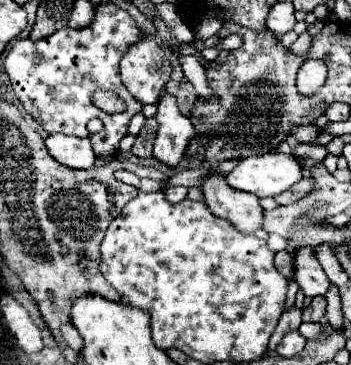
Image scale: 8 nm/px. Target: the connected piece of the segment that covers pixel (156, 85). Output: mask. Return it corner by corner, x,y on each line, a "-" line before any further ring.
144,37
122,57
120,73
124,87
132,93
132,97
146,105
160,99
160,93
170,79
172,67
156,41

